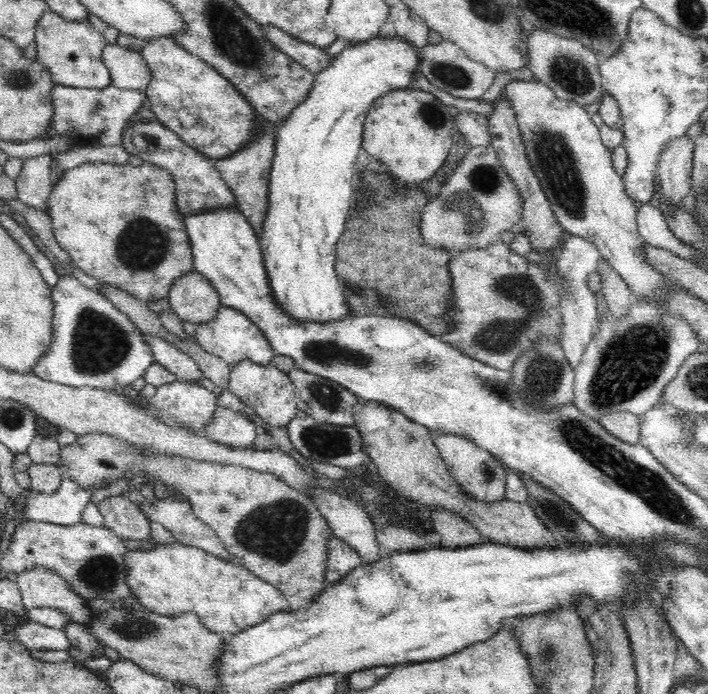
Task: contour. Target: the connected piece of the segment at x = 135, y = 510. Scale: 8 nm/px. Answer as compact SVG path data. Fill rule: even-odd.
M110 492L97 500L104 517L104 526L123 540L149 540L150 521L141 508L130 501L125 493Z

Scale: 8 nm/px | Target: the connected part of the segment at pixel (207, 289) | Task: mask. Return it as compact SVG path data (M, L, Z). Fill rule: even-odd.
M196 270L172 281L167 299L183 321L194 324L214 320L222 306L214 285Z

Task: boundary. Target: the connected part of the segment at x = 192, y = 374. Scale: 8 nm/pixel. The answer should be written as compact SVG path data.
M145 334L146 341L150 343L154 360L160 363L164 368L175 374L178 380L182 382L191 382L198 385L203 372L199 369L195 360L192 360L187 354L184 354L177 346L170 344L167 340Z

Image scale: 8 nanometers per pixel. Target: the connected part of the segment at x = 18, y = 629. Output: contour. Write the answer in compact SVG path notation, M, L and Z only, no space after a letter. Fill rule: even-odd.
M36 622L14 624L5 634L9 632L29 650L69 650L73 646L63 630L48 628Z

